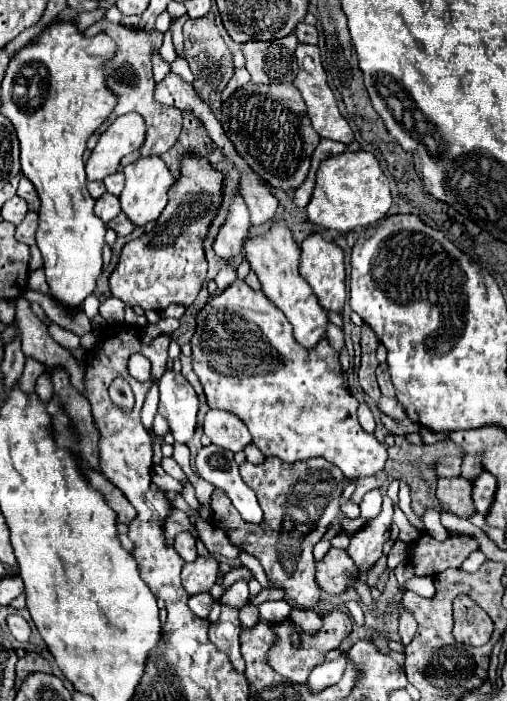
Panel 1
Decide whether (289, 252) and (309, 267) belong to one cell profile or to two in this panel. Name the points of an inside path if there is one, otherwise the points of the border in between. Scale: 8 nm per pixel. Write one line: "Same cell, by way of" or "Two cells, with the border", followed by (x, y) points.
Two cells, with the border (299, 244), (301, 249), (300, 275), (308, 281), (312, 291), (318, 298), (319, 304), (327, 312)

